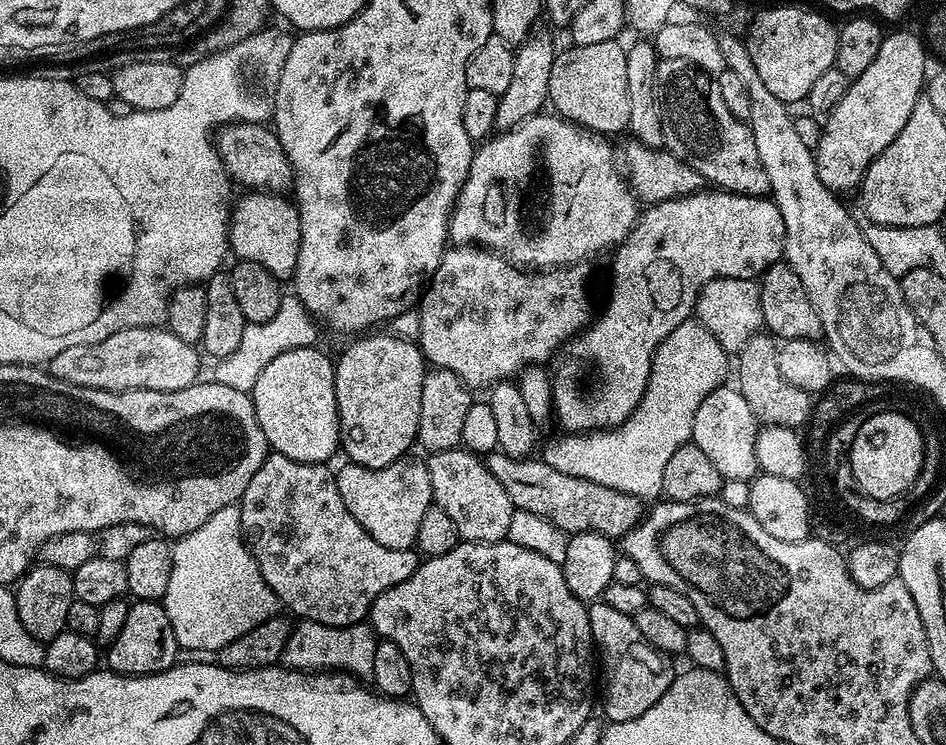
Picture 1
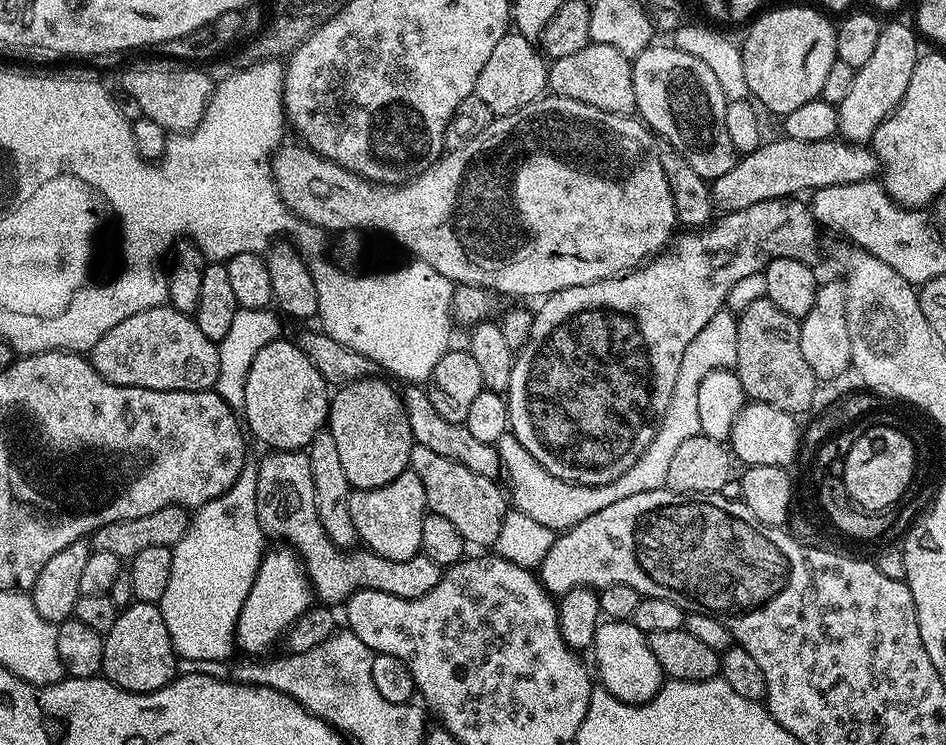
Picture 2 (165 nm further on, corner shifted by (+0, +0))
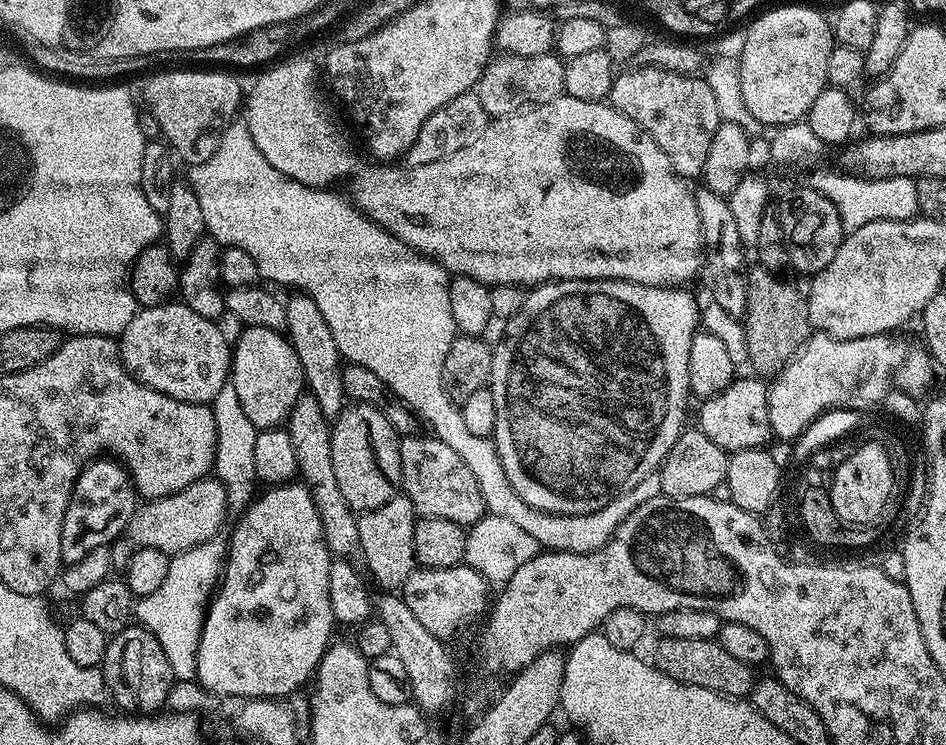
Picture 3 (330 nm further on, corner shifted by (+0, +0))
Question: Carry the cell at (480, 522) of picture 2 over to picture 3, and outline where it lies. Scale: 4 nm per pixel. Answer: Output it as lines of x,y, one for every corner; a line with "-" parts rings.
433,434
405,435
400,442
400,478
403,495
410,498
417,517
450,518
465,526
478,523
486,516
482,489
470,466

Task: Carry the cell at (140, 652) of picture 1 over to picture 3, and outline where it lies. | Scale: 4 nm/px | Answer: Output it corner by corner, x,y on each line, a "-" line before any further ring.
129,623
128,627
115,633
109,639
102,665
104,687
121,704
124,710
139,710
144,714
152,714
163,709
168,704
168,696
172,693
174,677
170,670
170,658
166,658
166,650
158,642
158,638
148,628
139,623

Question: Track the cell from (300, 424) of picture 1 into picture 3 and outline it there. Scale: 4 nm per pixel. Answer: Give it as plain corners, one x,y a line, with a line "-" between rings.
251,326
245,327
241,331
240,339
235,341
230,382
234,390
238,390
238,398
242,402
242,410
246,410
246,418
254,422
257,430
281,427
287,421
298,398
306,392
302,362
294,350
292,341
283,332

